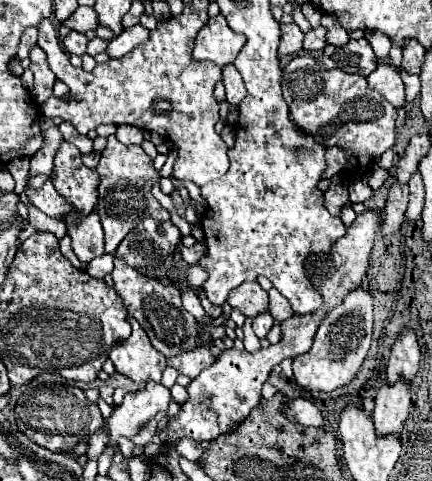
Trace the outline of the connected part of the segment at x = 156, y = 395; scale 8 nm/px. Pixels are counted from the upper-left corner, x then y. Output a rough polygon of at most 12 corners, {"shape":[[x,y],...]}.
{"shape":[[148,381],[126,393],[108,417],[108,445],[122,461],[118,437],[130,439],[170,405],[170,389]]}

